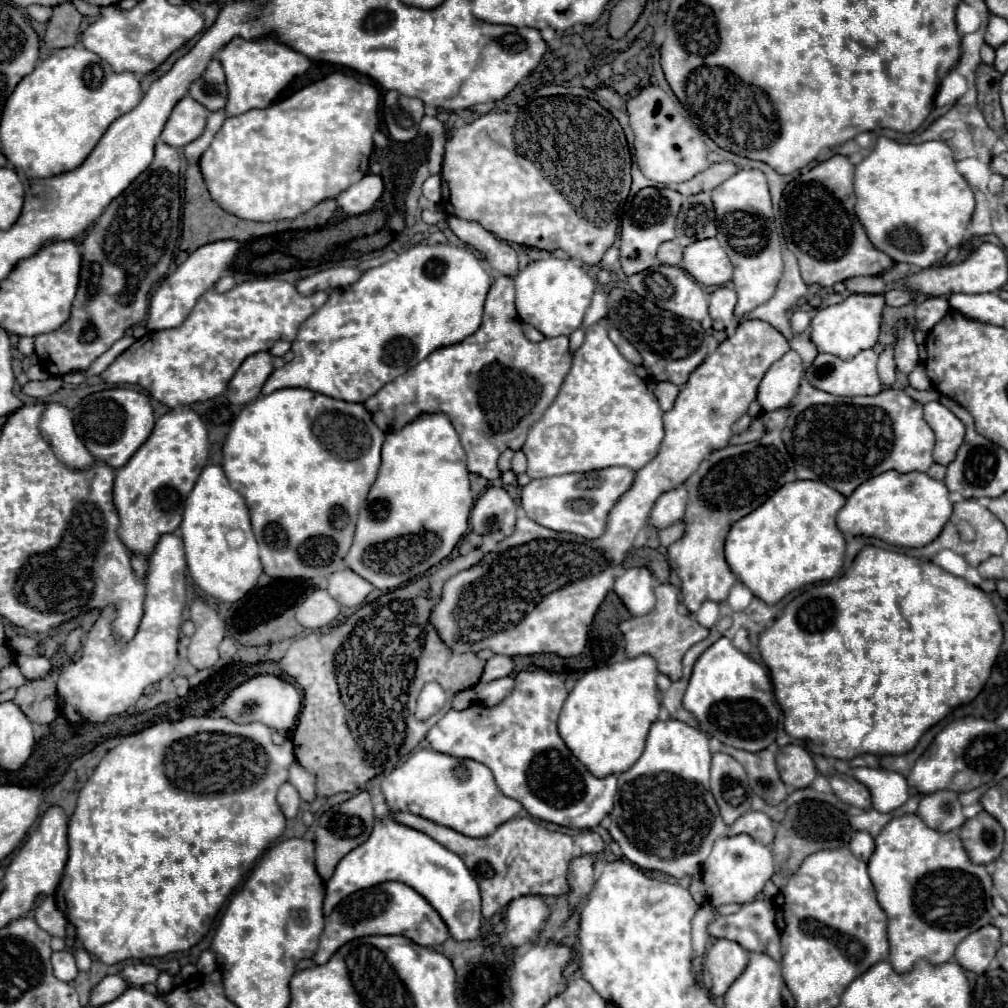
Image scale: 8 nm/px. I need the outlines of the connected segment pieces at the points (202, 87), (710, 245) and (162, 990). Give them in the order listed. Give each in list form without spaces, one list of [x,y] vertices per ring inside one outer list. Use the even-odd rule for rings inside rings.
[[[216,58],[210,60],[204,74],[190,84],[188,94],[208,110],[218,110],[226,104],[224,70]]]
[[[716,238],[686,246],[682,268],[704,286],[722,286],[732,280],[732,262]]]
[[[165,971],[159,975],[155,984],[160,994],[168,994],[174,988],[172,977]]]

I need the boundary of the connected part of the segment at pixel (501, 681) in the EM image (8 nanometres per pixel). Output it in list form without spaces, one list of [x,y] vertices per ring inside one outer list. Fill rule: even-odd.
[[[508,676],[508,678],[498,678],[498,680],[492,680],[490,684],[480,684],[476,686],[476,694],[478,694],[478,700],[486,706],[494,706],[498,702],[502,702],[514,688],[514,680]]]

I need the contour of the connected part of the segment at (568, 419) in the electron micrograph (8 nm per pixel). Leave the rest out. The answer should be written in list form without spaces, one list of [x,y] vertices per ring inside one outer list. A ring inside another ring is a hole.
[[[598,322],[596,326],[586,328],[584,344],[574,352],[572,368],[564,378],[556,400],[550,404],[544,416],[530,426],[528,440],[522,446],[528,458],[526,474],[530,478],[546,478],[568,472],[602,470],[610,466],[624,466],[636,472],[644,468],[650,460],[654,460],[654,456],[658,454],[660,442],[664,438],[662,414],[664,412],[660,410],[654,396],[654,380],[644,368],[630,364],[618,352],[618,348],[608,338],[608,324]]]

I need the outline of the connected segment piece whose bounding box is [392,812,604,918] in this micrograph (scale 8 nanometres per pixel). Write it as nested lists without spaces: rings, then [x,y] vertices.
[[[396,812],[392,818],[404,826],[420,830],[458,854],[466,868],[472,872],[474,880],[480,886],[482,894],[482,914],[484,918],[492,918],[498,910],[506,908],[514,898],[524,894],[540,894],[540,896],[562,896],[568,888],[568,864],[572,858],[580,854],[596,854],[604,850],[602,838],[592,832],[583,830],[576,835],[568,835],[559,831],[548,830],[545,826],[528,817],[517,817],[504,822],[496,828],[494,834],[486,838],[470,838],[452,828],[440,826],[432,820],[410,812]]]

